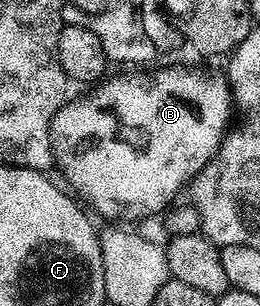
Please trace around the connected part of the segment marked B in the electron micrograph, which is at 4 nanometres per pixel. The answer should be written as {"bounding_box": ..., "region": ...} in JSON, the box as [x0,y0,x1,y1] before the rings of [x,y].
{"bounding_box":[51,65,233,223],"region":[[[187,65],[155,68],[159,67],[127,71],[131,73],[123,73],[120,77],[108,76],[94,86],[92,97],[68,100],[51,121],[51,146],[57,169],[72,185],[70,188],[111,223],[131,223],[127,221],[162,214],[175,201],[174,197],[182,189],[184,192],[208,165],[229,129],[227,120],[231,117],[231,109],[233,113],[233,96],[222,72],[190,69]]]}

